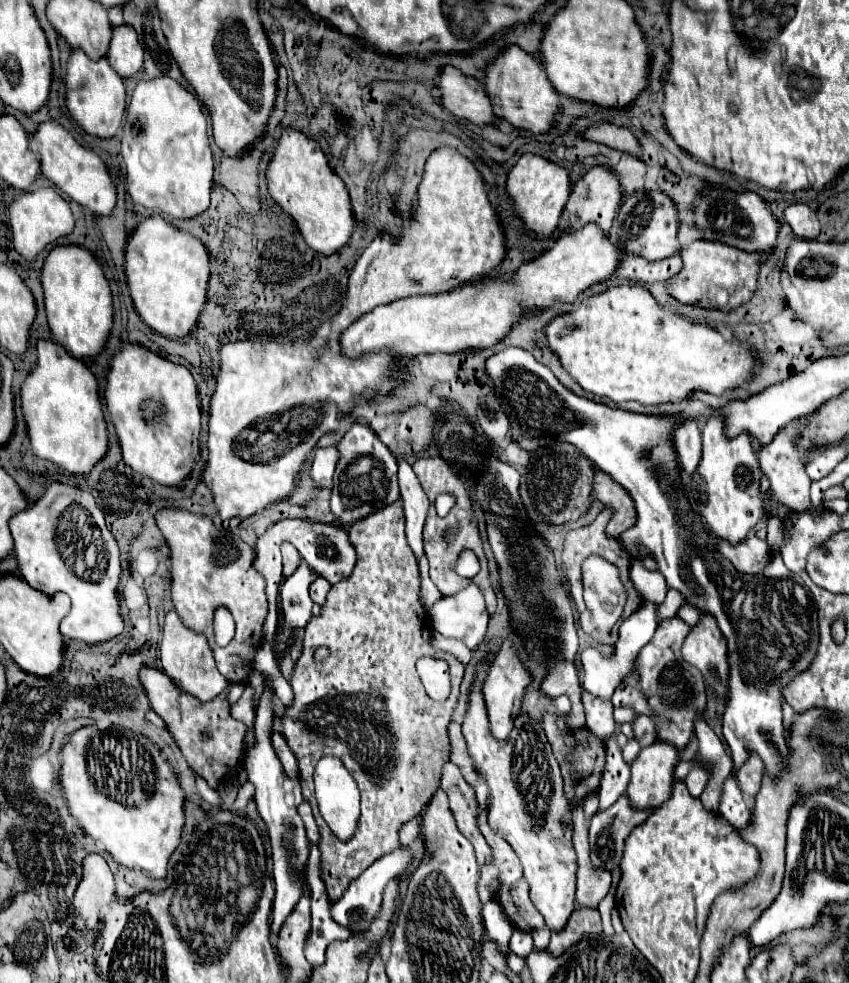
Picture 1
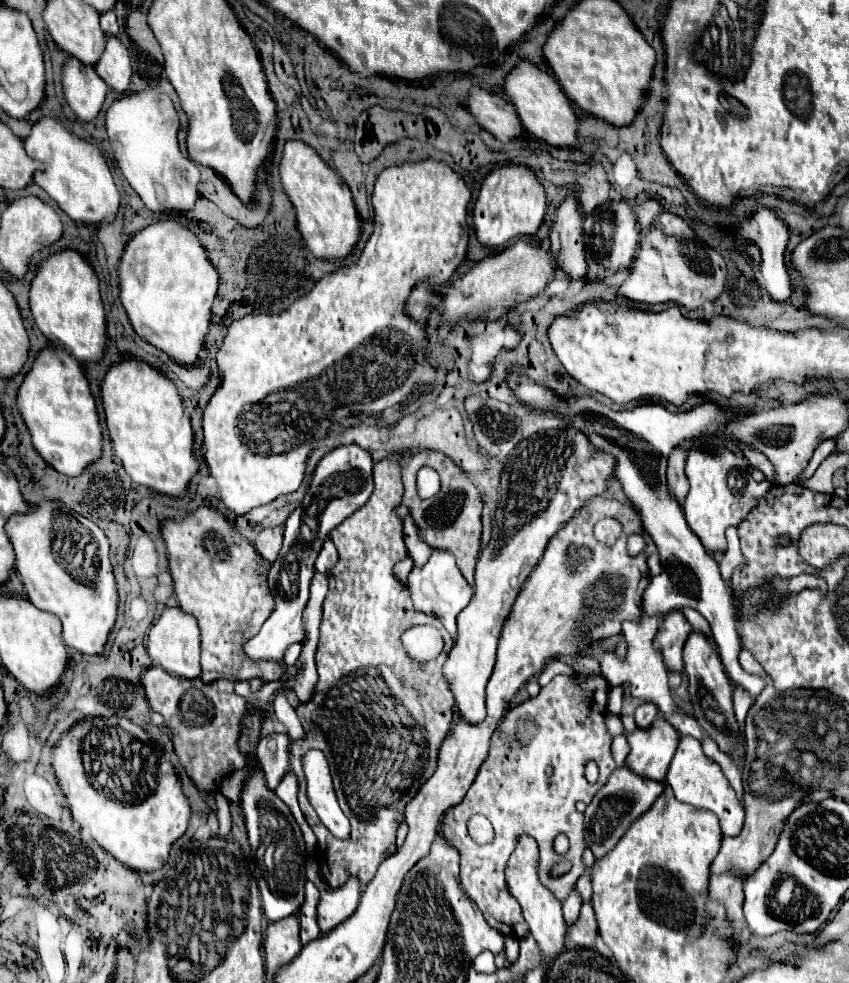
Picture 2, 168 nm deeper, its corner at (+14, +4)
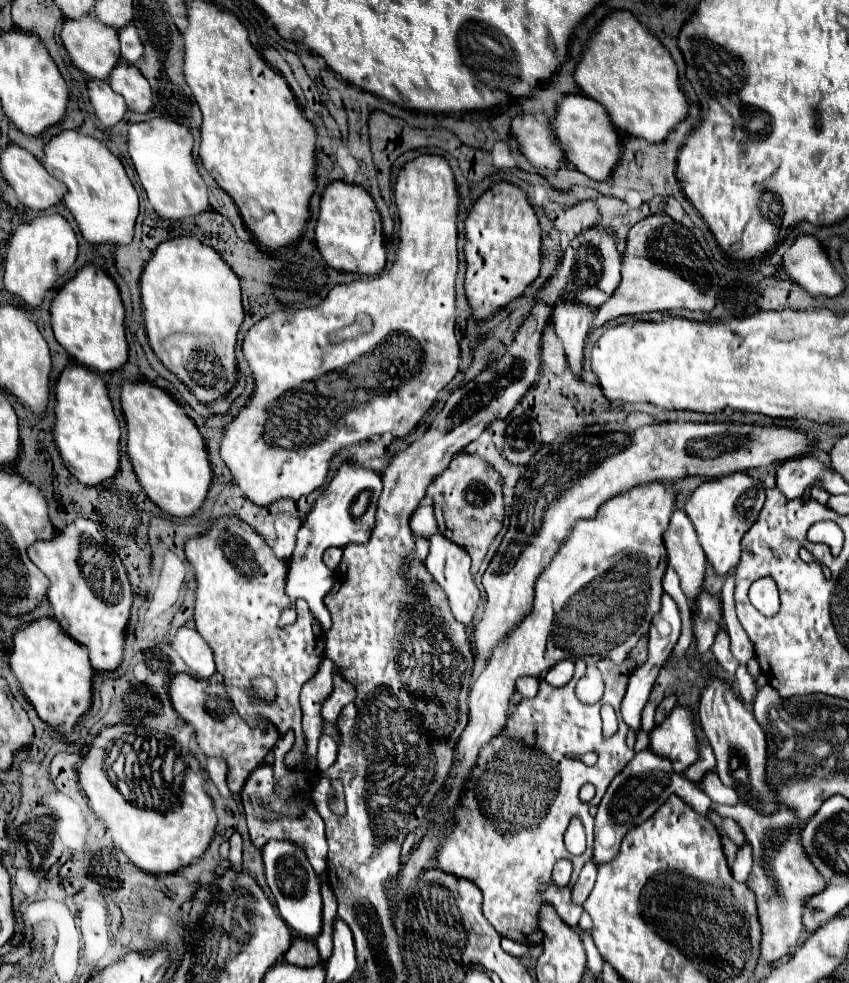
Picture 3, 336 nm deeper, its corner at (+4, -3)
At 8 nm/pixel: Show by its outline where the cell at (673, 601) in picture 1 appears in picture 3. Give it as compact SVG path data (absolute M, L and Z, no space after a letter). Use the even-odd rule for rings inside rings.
M703 740L703 756L685 772L685 776L695 782L699 780L699 776L703 776L703 772L711 772L711 768L715 768L715 756L713 750L709 748L709 744Z

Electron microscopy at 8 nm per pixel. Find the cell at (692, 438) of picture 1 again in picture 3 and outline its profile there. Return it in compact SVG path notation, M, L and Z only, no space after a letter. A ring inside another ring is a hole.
M675 510L675 512L673 512L671 522L669 522L669 528L667 528L667 532L663 534L663 540L665 540L667 554L669 554L669 566L677 572L679 582L681 582L681 590L683 590L683 594L687 596L687 600L693 602L693 608L695 608L697 596L699 596L701 586L703 586L703 576L705 576L707 560L705 560L705 554L703 554L703 550L701 550L701 546L699 546L695 528L693 528L691 520L687 518L685 510Z

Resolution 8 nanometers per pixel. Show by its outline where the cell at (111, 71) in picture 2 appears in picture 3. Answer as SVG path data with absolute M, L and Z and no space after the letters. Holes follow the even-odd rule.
M121 62L109 76L111 88L121 94L133 112L149 112L153 108L153 94L147 78L141 74L137 66Z

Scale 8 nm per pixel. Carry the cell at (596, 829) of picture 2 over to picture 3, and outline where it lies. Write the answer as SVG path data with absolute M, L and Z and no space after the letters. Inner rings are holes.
M651 748L637 752L631 758L631 764L627 764L627 768L623 768L623 772L619 772L619 776L615 776L615 780L609 784L601 804L597 806L595 844L593 844L595 864L611 862L619 852L625 832L635 826L635 818L637 824L645 822L655 812L655 808L659 808L673 792L677 792L681 800L687 800L687 804L691 804L695 812L707 814L711 800L707 800L707 796L703 796L703 792L699 792L699 788L695 788L691 780L687 780L685 776L675 776L675 772L671 772L671 764L667 764L663 756L655 756Z

